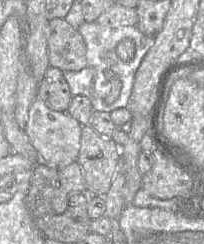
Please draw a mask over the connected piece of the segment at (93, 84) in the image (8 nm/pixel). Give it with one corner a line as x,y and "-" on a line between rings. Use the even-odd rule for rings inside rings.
83,22
77,31
82,36
86,45
85,68
76,72
63,72
71,95
87,97
94,111
111,113
120,108
127,108
132,93
135,74
150,48
155,42
155,36
143,34
136,26
124,26
118,28
104,27
94,22
-
125,38
131,39
135,43
135,56
130,61
122,61
116,54
116,46
-
118,84
120,89
117,98
111,104
106,104
105,99
112,92
113,87
117,91

